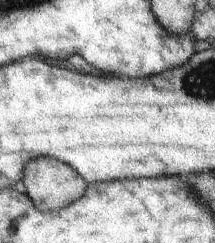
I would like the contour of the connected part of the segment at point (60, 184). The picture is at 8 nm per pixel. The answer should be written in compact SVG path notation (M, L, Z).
M39 156L25 164L22 178L26 194L41 212L55 212L85 196L88 182L69 164Z

